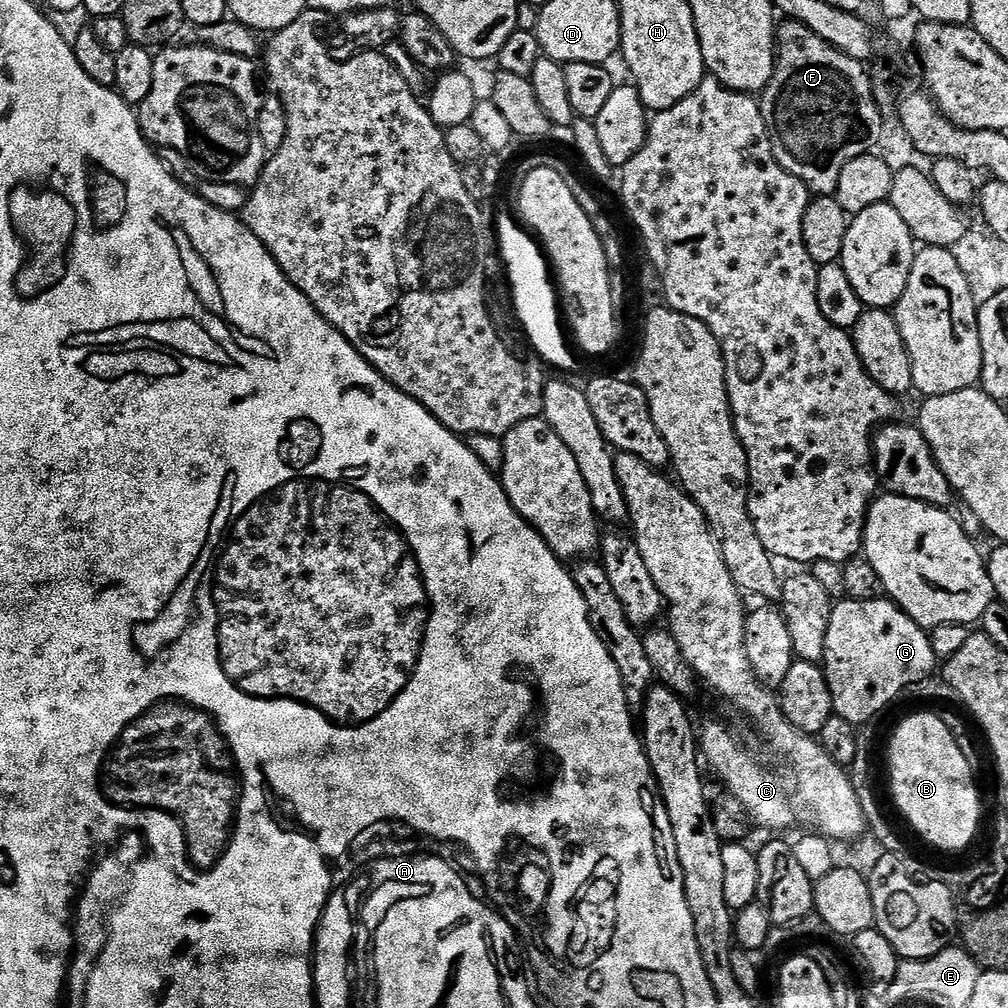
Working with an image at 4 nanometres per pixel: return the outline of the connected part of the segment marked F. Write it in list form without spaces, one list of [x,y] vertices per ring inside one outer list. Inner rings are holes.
[[[785,19],[783,23],[776,29],[776,68],[759,97],[772,153],[787,172],[808,187],[813,197],[835,196],[842,166],[875,149],[886,118],[872,93],[873,77],[868,77],[861,61],[839,52],[834,45],[818,38],[814,30],[796,20]]]

